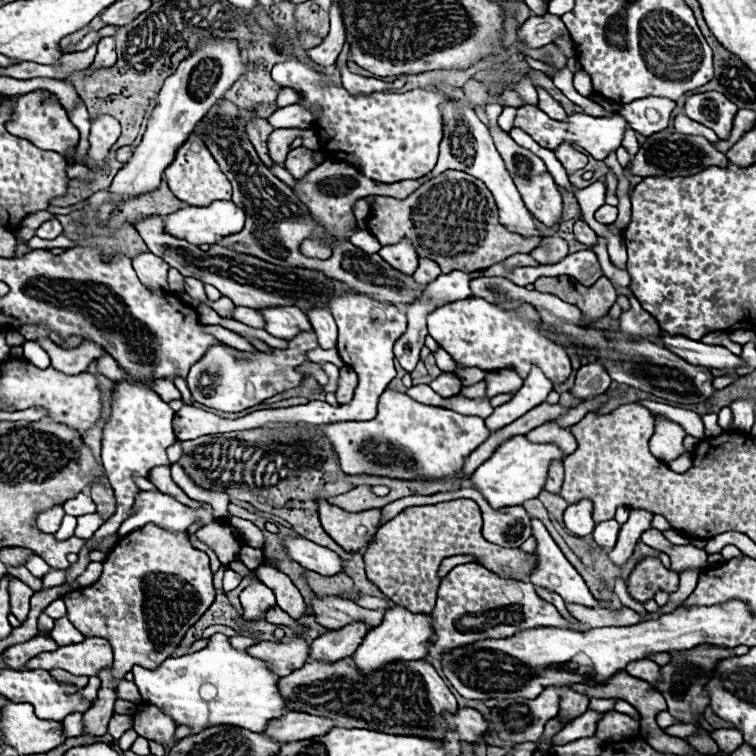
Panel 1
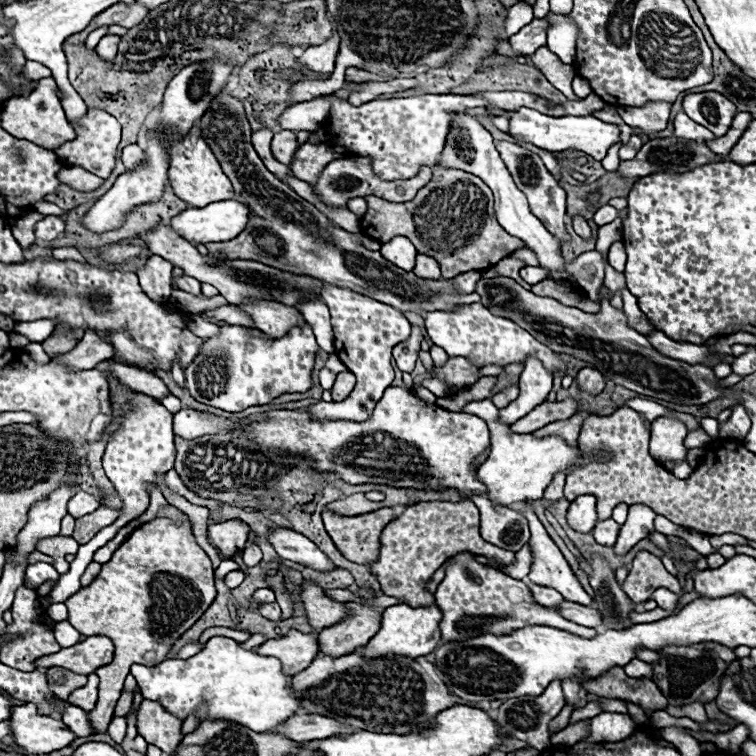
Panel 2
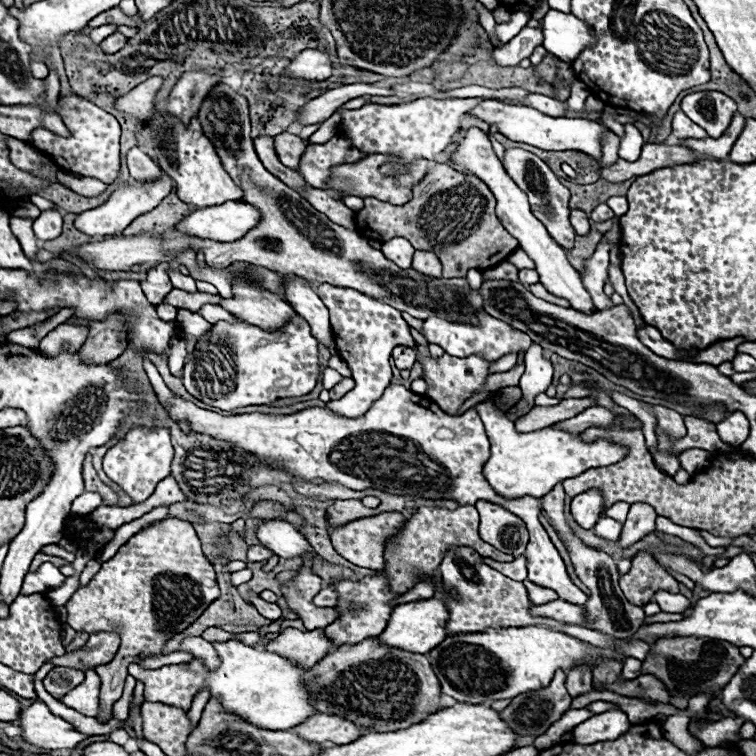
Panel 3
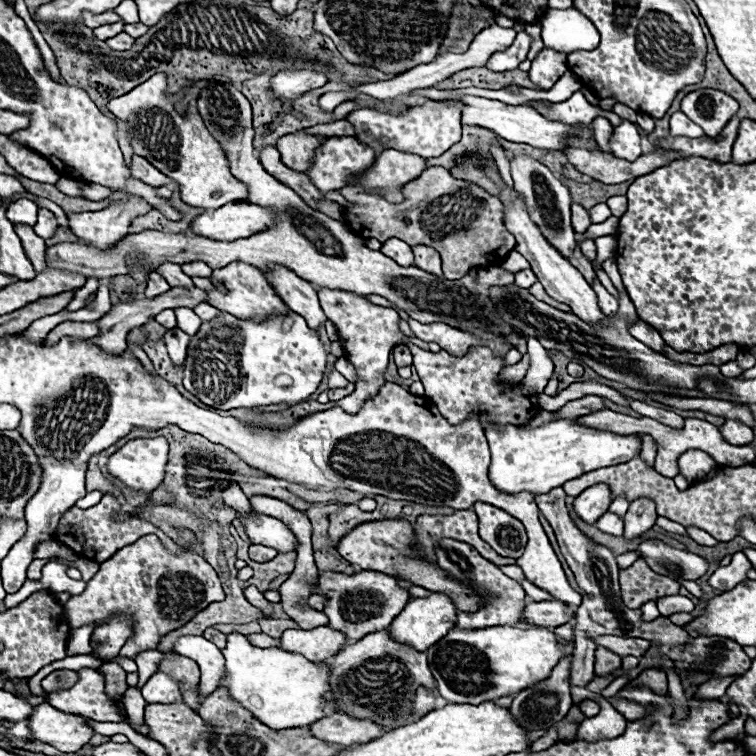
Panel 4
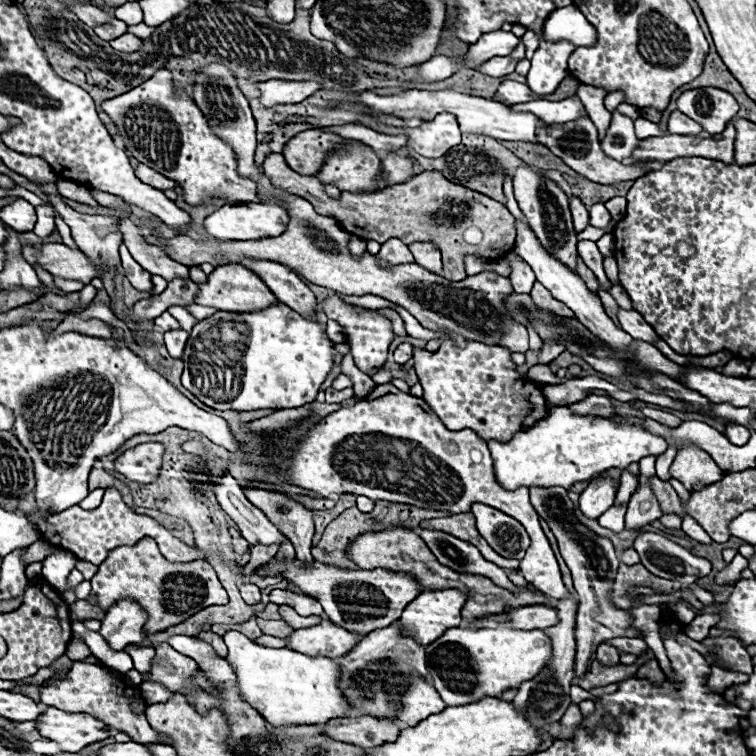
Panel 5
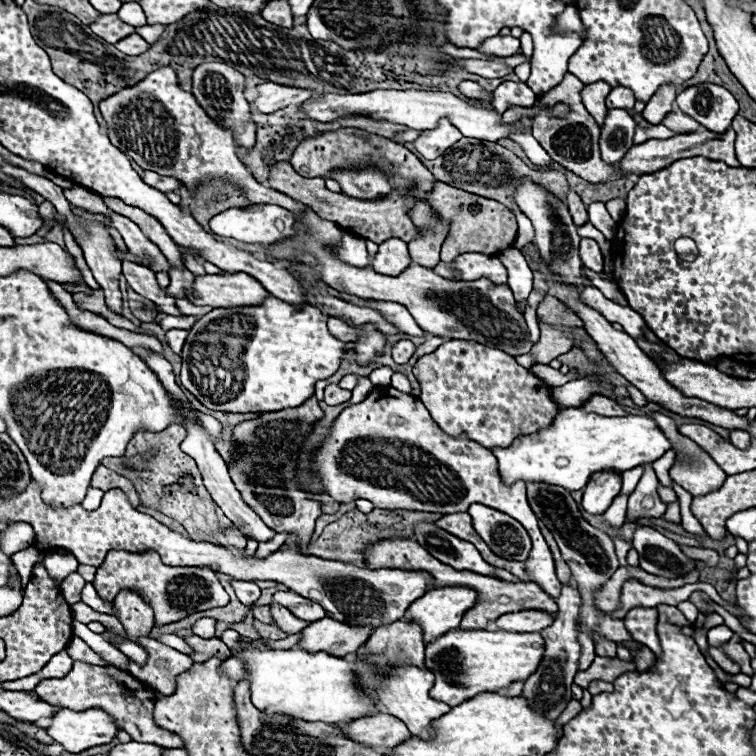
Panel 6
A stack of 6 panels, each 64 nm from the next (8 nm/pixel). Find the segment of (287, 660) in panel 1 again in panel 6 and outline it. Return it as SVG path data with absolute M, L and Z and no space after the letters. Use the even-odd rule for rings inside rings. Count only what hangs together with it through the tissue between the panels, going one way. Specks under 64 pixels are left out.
M320 618L300 632L298 646L308 652L328 652L332 656L348 656L364 644L374 628L352 628L332 618Z

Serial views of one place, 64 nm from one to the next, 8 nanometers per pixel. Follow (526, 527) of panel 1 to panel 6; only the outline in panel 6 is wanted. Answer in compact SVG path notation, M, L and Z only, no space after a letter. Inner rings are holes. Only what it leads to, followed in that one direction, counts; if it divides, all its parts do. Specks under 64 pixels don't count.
M472 504L468 512L472 516L474 530L492 548L492 552L506 560L524 562L528 558L532 542L520 522L484 504Z

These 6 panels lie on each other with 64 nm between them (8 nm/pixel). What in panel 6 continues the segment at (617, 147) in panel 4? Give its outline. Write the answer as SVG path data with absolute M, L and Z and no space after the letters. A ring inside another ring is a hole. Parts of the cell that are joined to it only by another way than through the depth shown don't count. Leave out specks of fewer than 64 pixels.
M608 110L600 134L600 152L604 162L620 162L626 156L626 152L634 146L634 126L636 122L626 110Z

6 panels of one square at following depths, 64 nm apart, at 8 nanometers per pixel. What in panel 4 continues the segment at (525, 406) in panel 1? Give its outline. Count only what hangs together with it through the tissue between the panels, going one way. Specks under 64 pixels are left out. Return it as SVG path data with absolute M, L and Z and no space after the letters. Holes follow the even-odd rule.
M528 338L528 356L530 356L530 368L520 384L524 388L530 388L540 394L540 392L544 392L544 388L554 372L554 364L548 356L548 350L540 346L537 338Z

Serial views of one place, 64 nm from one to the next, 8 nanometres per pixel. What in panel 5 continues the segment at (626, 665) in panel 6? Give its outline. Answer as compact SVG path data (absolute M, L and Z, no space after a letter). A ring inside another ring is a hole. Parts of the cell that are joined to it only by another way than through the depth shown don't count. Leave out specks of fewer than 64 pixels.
M652 650L644 652L632 666L622 666L622 664L618 664L618 666L612 666L612 668L604 668L604 666L600 666L598 662L594 662L592 668L590 668L590 672L588 672L584 678L578 680L578 686L586 688L586 690L592 690L592 688L598 688L598 686L608 686L608 684L620 682L620 680L624 680L624 678L634 678L634 676L636 676L636 670L638 670L642 664L650 662L650 660L654 660L654 652L652 652Z

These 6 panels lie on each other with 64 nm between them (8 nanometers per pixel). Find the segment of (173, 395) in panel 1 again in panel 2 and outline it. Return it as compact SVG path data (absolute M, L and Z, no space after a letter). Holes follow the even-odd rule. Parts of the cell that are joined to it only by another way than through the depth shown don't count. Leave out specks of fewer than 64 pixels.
M108 360L108 374L112 378L116 378L118 382L130 386L132 390L156 396L158 400L164 398L166 394L170 394L168 386L158 376L144 372L144 370L138 370L138 368L132 368L132 366L124 366L124 364L114 362L114 360Z

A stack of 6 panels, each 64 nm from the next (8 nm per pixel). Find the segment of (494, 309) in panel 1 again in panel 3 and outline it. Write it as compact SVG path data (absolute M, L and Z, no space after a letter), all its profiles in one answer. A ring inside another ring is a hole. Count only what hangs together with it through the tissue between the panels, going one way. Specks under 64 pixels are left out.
M476 310L474 312L476 320L480 324L470 324L470 322L450 322L446 318L440 318L440 316L430 316L428 320L424 320L424 326L422 326L422 334L426 336L426 340L430 344L438 344L442 346L450 356L482 356L484 360L488 362L496 362L500 360L502 356L506 354L520 354L520 352L526 352L534 342L530 340L528 334L512 328L510 324L506 324L504 320L498 320L498 318L492 318L490 314L486 314L484 310Z

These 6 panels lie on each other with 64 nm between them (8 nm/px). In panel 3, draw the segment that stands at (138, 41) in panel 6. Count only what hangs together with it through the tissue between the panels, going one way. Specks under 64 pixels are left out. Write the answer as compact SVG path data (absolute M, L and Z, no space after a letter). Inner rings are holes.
M114 32L112 36L108 36L108 38L104 38L104 40L100 42L100 48L104 50L104 54L116 54L116 52L126 44L126 40L128 40L126 36Z

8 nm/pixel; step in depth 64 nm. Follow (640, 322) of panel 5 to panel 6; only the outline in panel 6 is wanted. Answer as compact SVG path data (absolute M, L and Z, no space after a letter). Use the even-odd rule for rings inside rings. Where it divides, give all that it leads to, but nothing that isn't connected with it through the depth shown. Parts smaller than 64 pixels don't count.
M586 286L582 290L582 300L588 300L588 304L592 304L592 308L596 308L602 316L606 316L606 320L618 322L624 326L624 330L632 336L632 338L644 338L646 336L646 322L642 320L642 316L626 306L620 306L612 300L608 300L598 288L594 286Z

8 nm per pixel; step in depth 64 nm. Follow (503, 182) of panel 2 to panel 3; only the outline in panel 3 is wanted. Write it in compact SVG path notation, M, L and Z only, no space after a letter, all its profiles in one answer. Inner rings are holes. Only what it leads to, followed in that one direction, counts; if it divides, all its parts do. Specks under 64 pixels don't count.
M470 126L464 134L460 132L454 142L458 142L458 150L452 152L450 160L462 168L466 168L468 172L476 174L480 180L484 180L488 184L488 188L494 192L496 196L496 216L500 218L502 226L520 242L520 248L524 248L528 252L528 256L536 262L536 270L540 272L540 282L556 296L564 296L572 308L582 310L582 312L594 312L594 304L590 300L588 290L584 288L578 270L574 270L570 266L570 262L566 260L564 248L560 244L556 244L556 240L552 240L552 236L546 232L544 224L540 224L540 220L536 220L536 216L530 212L530 204L528 204L528 196L514 184L514 180L506 174L502 162L498 160L498 156L494 154L490 136L486 132L482 132L476 126Z

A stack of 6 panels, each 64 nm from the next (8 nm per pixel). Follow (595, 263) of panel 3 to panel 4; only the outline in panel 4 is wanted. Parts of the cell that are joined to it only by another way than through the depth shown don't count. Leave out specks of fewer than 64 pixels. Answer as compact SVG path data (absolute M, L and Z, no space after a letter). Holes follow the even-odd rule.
M608 235L601 236L594 241L596 241L597 250L596 262L601 267L605 260L614 257L618 246L617 239L612 235ZM596 277L591 287L597 295L601 311L607 316L615 316L619 308L618 300L602 286Z

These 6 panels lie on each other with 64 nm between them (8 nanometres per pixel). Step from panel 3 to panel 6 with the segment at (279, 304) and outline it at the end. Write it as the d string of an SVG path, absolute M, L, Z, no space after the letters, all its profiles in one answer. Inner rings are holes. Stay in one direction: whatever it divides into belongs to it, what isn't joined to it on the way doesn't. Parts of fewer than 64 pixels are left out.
M222 272L206 274L194 280L194 290L188 292L188 300L196 306L212 308L238 308L258 306L266 300L264 286L246 272Z

